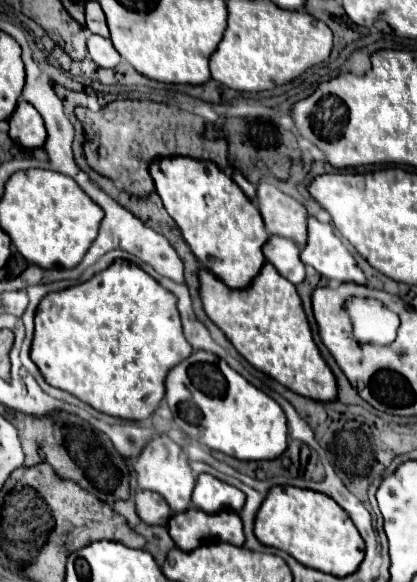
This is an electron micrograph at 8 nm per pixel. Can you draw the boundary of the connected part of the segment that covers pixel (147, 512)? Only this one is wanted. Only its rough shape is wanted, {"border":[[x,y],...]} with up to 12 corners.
{"border":[[150,490],[136,494],[136,512],[146,524],[166,526],[168,502]]}

